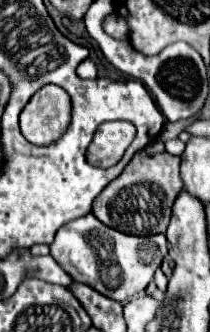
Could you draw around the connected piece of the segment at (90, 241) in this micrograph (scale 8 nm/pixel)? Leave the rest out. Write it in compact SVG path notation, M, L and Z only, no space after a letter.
M87 214L57 230L51 244L51 256L73 282L85 282L99 294L125 304L153 280L153 272L161 266L163 256L167 256L167 238L165 234L143 238L129 236L105 226L93 214Z

